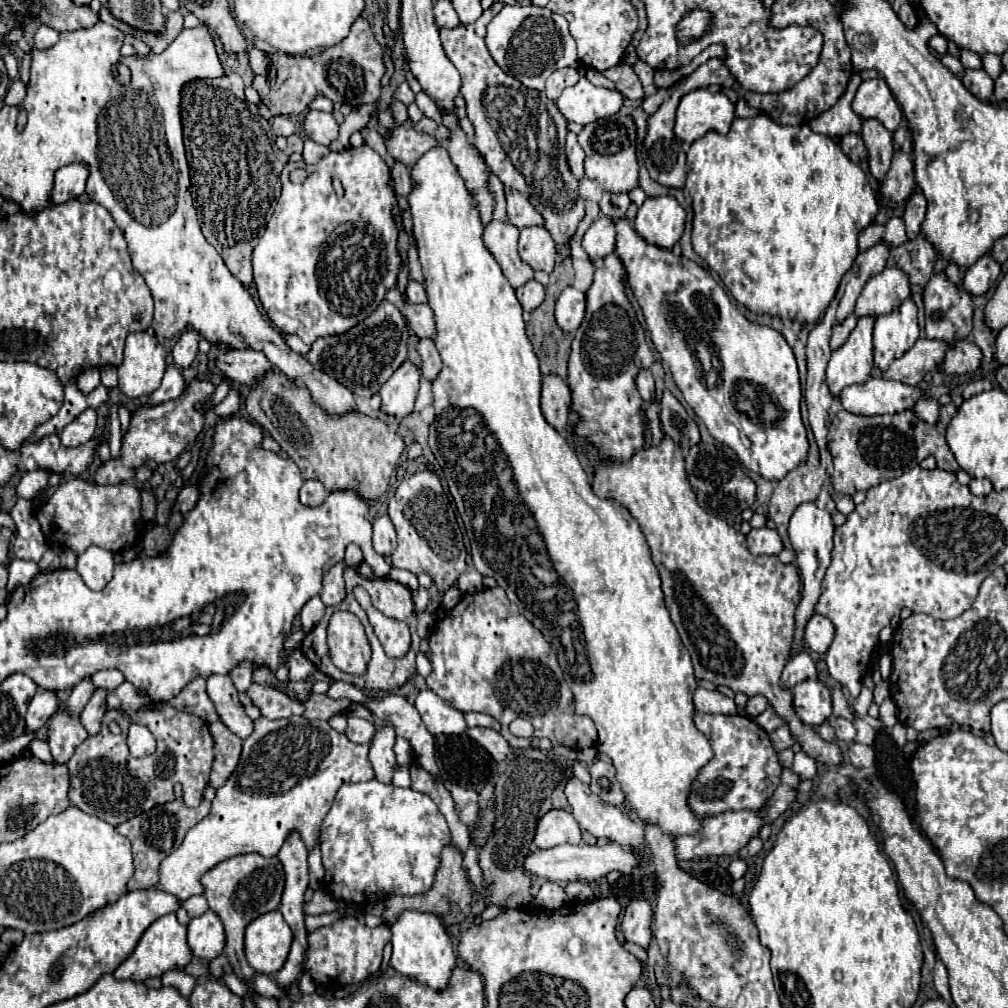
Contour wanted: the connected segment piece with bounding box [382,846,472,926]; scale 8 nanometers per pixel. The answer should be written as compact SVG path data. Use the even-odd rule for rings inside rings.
M446 846L442 852L442 862L440 868L436 872L436 880L434 886L422 894L422 896L392 896L386 900L386 910L382 914L384 922L388 926L394 924L394 920L404 912L404 910L418 910L418 912L430 912L436 914L438 918L442 918L446 924L458 924L464 922L468 918L470 912L470 884L462 866L462 854L454 848L454 846Z

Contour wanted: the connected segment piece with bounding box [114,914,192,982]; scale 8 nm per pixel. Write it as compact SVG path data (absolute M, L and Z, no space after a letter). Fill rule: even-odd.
M166 914L166 916L158 918L154 924L150 924L150 928L142 934L142 938L140 938L136 950L132 952L132 956L128 956L114 970L114 978L116 980L126 980L128 978L128 980L144 982L146 978L160 978L168 970L184 968L190 960L192 960L192 950L186 944L186 926L182 926L176 920L176 914Z

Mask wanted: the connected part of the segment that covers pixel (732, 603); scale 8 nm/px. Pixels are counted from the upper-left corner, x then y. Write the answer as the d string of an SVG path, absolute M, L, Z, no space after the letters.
M664 436L660 446L650 446L636 452L628 462L602 462L594 474L592 490L600 498L616 500L638 520L642 532L648 538L654 564L662 578L662 590L666 596L666 606L670 610L672 622L678 628L682 644L690 650L694 672L698 680L710 680L716 686L728 686L734 692L742 692L748 698L762 694L776 714L790 726L792 738L802 746L802 750L822 764L838 766L844 762L842 750L836 742L826 742L820 738L816 728L804 724L792 706L792 690L780 686L780 674L792 656L794 642L794 612L800 604L800 586L796 566L782 564L778 556L754 556L746 546L746 536L732 530L724 520L708 516L698 508L690 484L686 484L684 456L678 444Z

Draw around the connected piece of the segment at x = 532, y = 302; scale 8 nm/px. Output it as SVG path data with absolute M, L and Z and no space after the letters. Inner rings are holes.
M530 280L530 282L526 282L524 286L520 286L520 288L516 290L516 296L518 296L522 308L524 308L526 312L532 312L532 310L538 308L538 306L542 304L542 300L544 300L544 286L542 286L540 282L536 282L536 280Z

